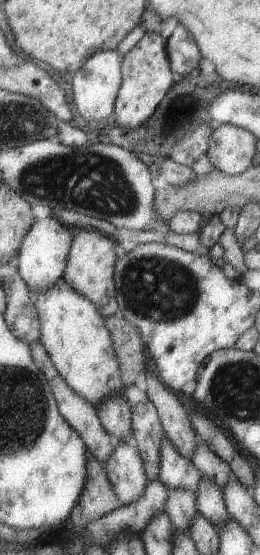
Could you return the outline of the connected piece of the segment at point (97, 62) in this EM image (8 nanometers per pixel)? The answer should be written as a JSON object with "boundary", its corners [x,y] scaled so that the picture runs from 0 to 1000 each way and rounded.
{"boundary":[[[442,88],[369,94],[315,112],[277,141],[281,191],[292,202],[338,218],[385,218],[423,211],[438,200],[438,184],[465,155],[469,103]]]}

